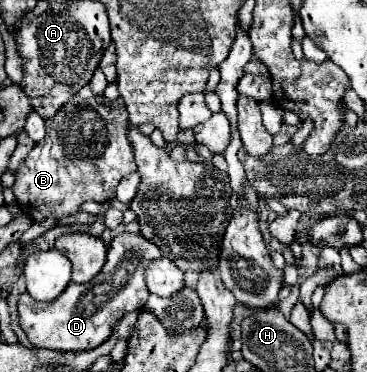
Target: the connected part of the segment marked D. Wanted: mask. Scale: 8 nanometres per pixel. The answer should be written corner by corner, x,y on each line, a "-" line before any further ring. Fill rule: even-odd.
122,232
112,238
106,264
90,282
70,282
70,286
52,302
38,302
28,292
24,292
18,300
18,316
30,344
66,352
82,352
100,346
112,332
112,326
124,314
146,304
150,292
144,282
144,272
146,266
156,258
162,258
162,252
152,240
144,238
142,234

